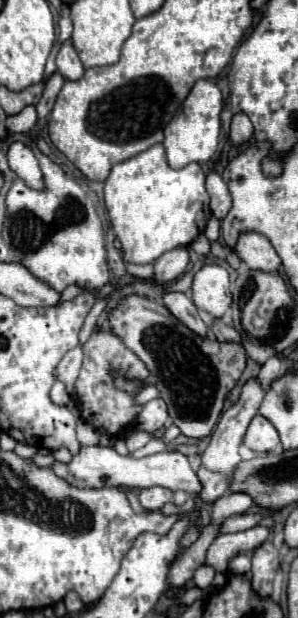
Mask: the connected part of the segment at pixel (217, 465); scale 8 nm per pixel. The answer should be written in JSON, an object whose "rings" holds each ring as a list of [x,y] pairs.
{"rings":[[[250,379],[250,381],[244,385],[244,389],[242,389],[240,399],[238,399],[230,409],[226,409],[226,411],[220,415],[220,421],[218,421],[214,433],[212,433],[210,445],[208,445],[208,449],[206,449],[204,455],[202,455],[200,467],[196,469],[198,481],[200,481],[200,485],[202,485],[202,491],[198,493],[200,505],[210,507],[216,499],[220,499],[220,497],[228,491],[230,475],[232,475],[234,467],[242,461],[238,449],[240,449],[240,445],[242,445],[242,439],[244,439],[244,435],[246,435],[246,429],[248,429],[252,417],[258,413],[258,407],[260,407],[262,399],[264,399],[264,391],[262,391],[260,383],[258,383],[256,379]]]}

